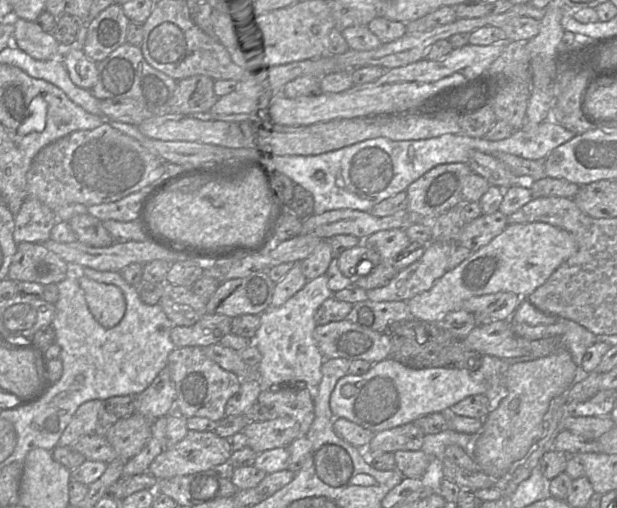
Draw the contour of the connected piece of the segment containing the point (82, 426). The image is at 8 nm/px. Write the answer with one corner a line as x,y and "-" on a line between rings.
90,400
81,404
63,431
58,446
68,447
84,435
102,432
99,429
99,412
104,400

